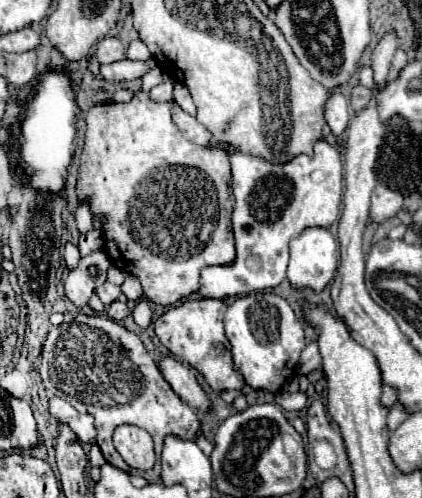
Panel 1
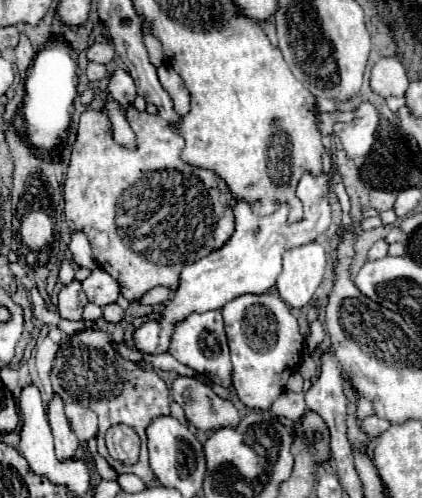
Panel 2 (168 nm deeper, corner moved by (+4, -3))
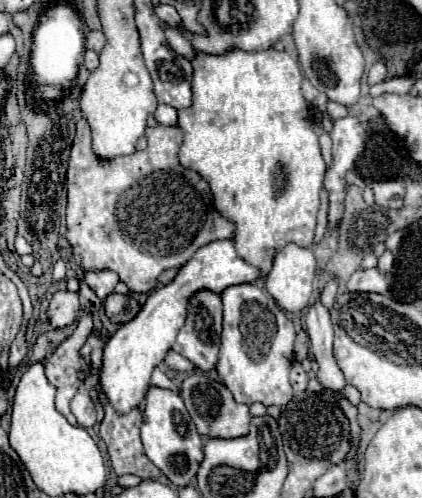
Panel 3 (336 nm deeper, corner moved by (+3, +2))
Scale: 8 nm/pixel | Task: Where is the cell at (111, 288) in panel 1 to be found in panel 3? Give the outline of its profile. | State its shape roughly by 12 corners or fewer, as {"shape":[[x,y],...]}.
{"shape":[[86,272],[84,280],[100,300],[114,292],[116,272]]}

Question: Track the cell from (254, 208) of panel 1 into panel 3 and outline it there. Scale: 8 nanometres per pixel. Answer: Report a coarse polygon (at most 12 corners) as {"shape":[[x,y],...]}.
{"shape":[[232,240],[200,248],[108,338],[100,386],[118,414],[144,400],[194,292],[262,278]]}

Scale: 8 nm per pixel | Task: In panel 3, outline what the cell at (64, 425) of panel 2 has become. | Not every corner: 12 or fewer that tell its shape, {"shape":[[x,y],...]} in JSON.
{"shape":[[84,314],[76,330],[46,360],[58,388],[56,408],[76,424],[70,400],[82,386],[80,348],[92,332]]}

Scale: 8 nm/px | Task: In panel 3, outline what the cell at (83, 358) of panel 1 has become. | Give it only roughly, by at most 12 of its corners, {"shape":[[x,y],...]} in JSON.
{"shape":[[106,396],[100,438],[118,476],[156,480],[140,442],[142,414],[118,416]]}

